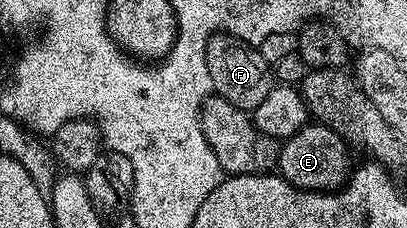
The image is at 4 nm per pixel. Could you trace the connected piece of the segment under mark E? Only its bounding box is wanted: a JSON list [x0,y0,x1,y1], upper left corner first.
[276,122,351,192]

